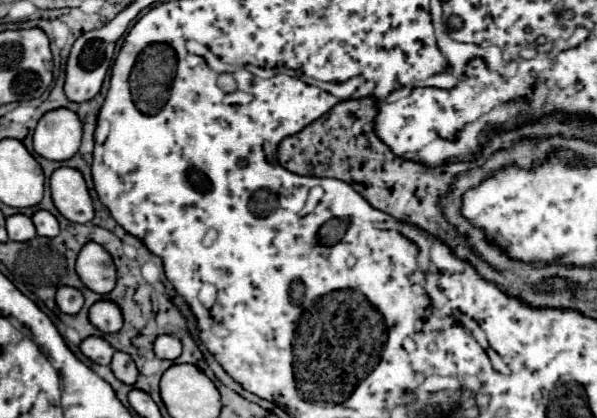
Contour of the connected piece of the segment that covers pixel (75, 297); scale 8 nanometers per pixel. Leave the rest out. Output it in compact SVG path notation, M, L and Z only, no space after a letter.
M61 287L57 289L57 305L63 313L69 313L69 315L75 315L79 313L79 309L83 307L83 295L79 289L73 289L73 287Z

